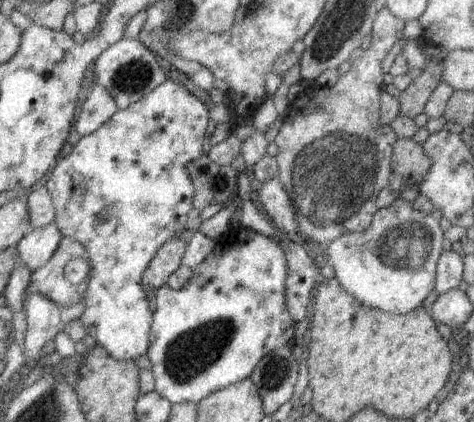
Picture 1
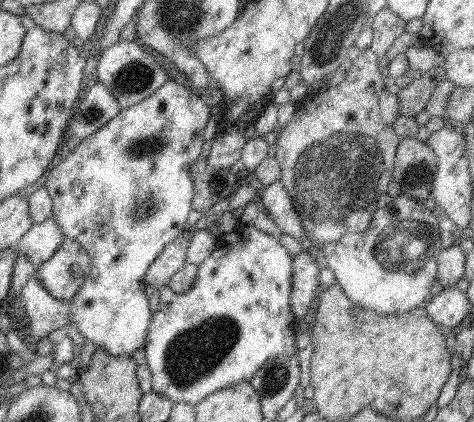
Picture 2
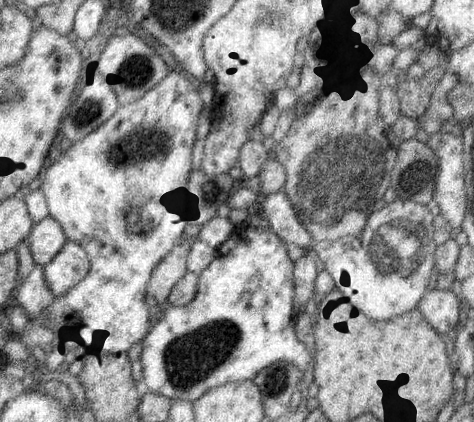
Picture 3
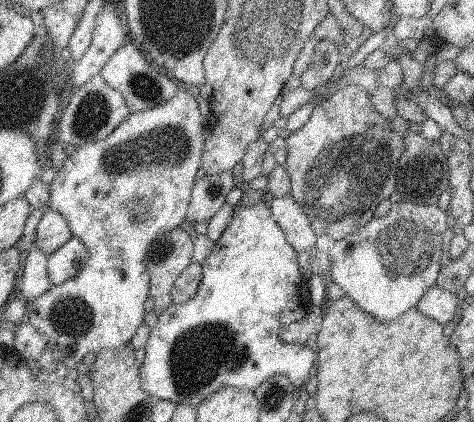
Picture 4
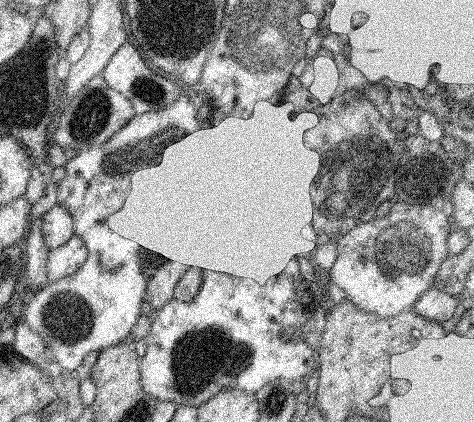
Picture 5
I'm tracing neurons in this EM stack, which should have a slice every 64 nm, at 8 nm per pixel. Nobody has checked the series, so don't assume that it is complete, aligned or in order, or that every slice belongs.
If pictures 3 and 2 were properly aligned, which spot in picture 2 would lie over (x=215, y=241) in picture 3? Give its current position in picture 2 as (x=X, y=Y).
(x=217, y=232)

